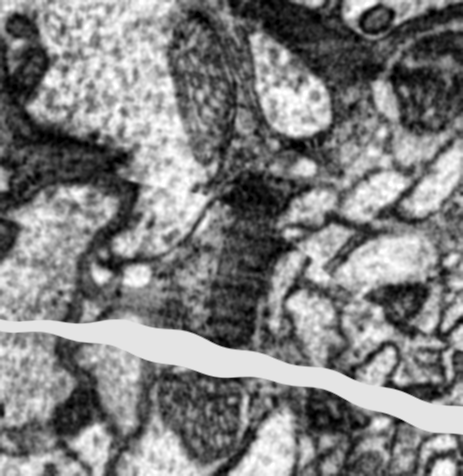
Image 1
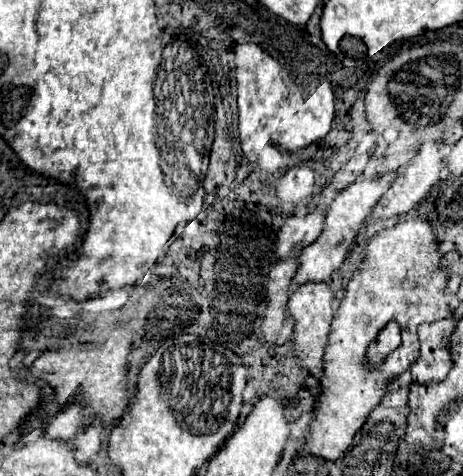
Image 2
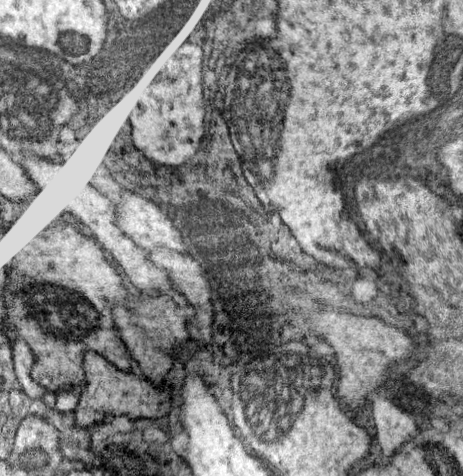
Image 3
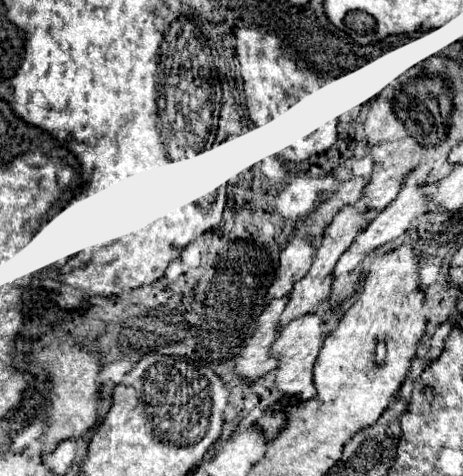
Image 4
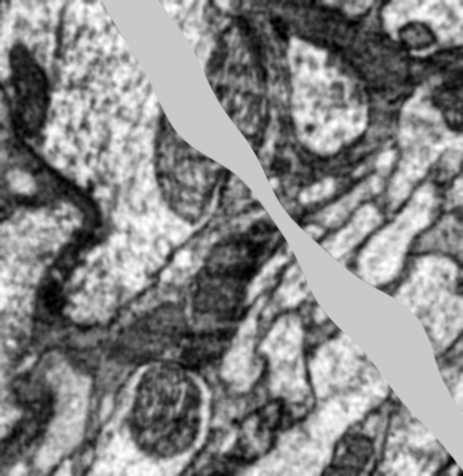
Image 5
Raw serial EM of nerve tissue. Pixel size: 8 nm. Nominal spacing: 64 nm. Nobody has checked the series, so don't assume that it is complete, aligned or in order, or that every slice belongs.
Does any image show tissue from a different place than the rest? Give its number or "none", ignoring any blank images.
none

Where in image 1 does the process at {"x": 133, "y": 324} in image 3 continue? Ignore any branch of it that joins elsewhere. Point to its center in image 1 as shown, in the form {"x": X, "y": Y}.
{"x": 314, "y": 319}

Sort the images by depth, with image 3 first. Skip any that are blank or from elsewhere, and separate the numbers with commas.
3, 1, 2, 4, 5

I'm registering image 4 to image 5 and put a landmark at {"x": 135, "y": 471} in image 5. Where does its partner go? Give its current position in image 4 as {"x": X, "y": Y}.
{"x": 141, "y": 465}

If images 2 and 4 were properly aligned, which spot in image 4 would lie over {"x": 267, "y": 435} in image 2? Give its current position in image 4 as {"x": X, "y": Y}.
{"x": 252, "y": 445}

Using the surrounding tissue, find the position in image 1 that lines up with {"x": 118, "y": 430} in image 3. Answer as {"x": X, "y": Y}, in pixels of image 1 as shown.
{"x": 366, "y": 438}

